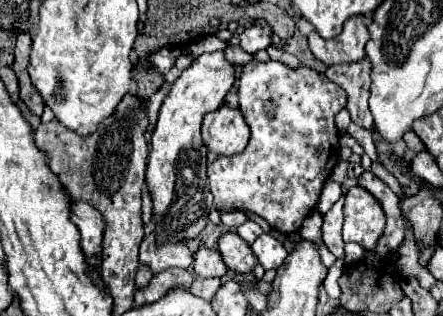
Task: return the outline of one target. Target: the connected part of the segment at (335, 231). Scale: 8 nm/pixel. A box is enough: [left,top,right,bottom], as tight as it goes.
[321,197,345,257]

